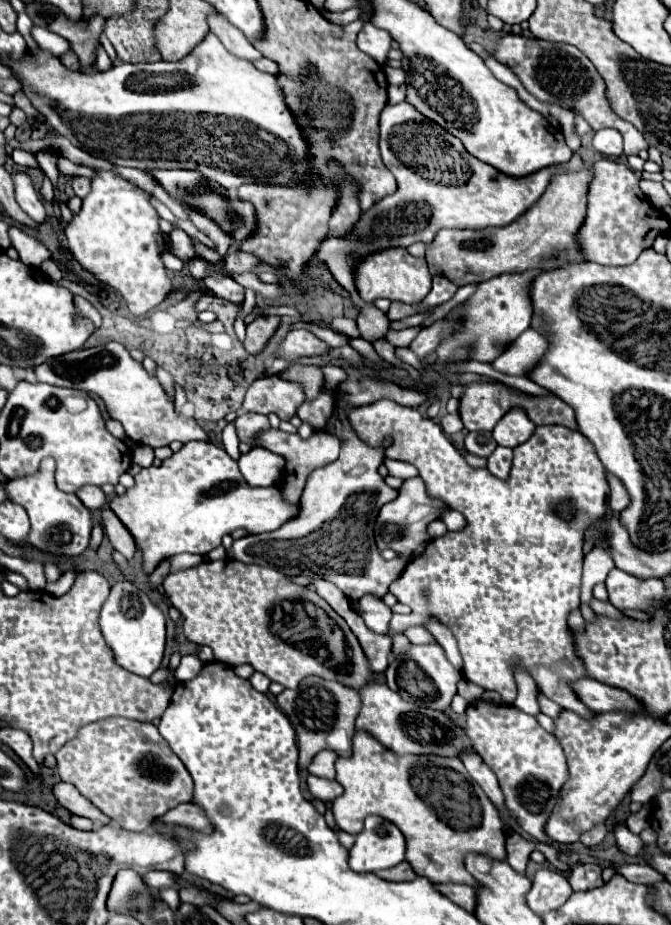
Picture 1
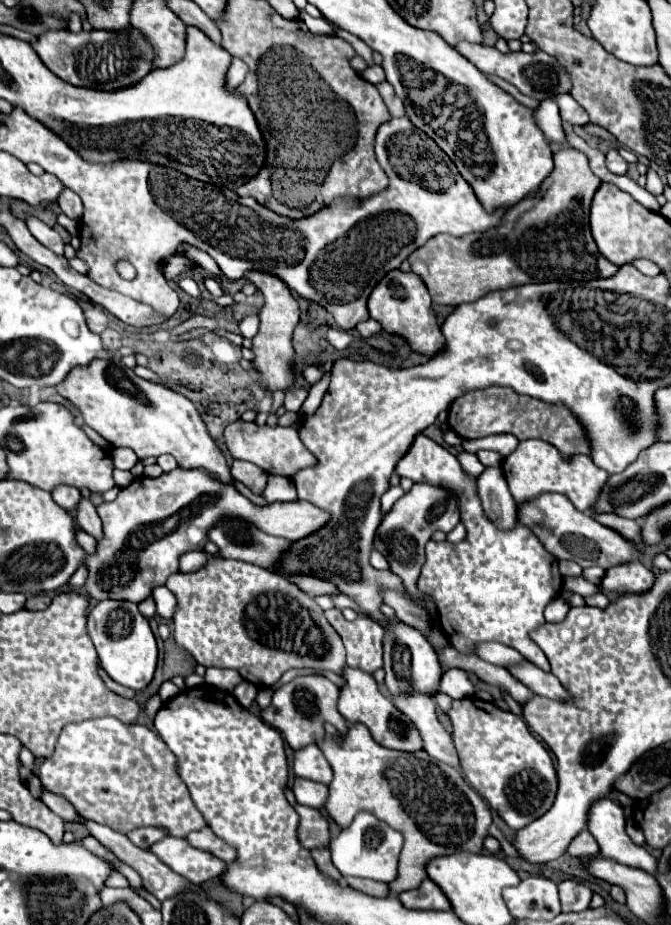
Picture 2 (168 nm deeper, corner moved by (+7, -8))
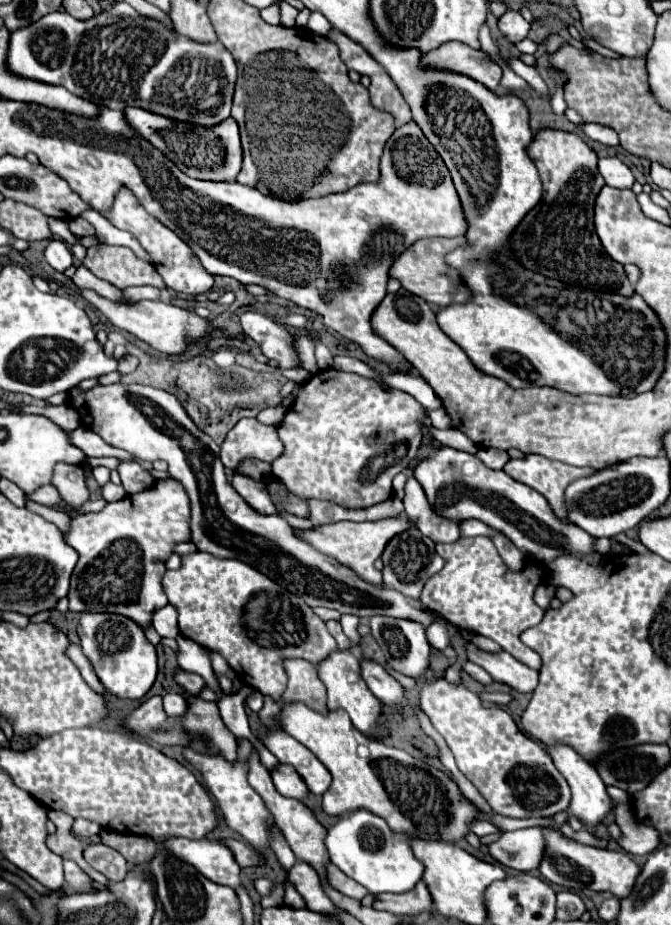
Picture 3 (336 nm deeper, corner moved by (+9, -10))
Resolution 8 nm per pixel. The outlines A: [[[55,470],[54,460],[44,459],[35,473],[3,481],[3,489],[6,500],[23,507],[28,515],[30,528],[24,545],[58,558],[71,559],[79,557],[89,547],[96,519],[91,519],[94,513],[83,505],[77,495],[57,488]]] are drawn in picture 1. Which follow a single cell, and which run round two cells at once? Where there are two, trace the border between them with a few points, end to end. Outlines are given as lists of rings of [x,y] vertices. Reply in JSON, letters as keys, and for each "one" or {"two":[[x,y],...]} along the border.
{"A":"one"}

